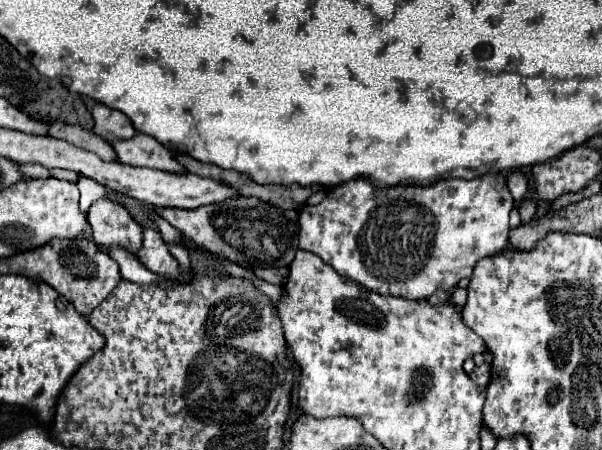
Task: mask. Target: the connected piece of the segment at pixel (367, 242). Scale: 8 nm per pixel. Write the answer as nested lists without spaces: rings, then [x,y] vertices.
[[[484,174],[474,180],[440,180],[432,186],[392,186],[376,190],[368,180],[350,180],[328,192],[316,206],[304,206],[298,218],[300,248],[310,250],[340,276],[362,284],[370,292],[426,300],[438,290],[454,290],[458,280],[470,278],[476,262],[508,248],[508,216],[514,198],[502,174]]]

